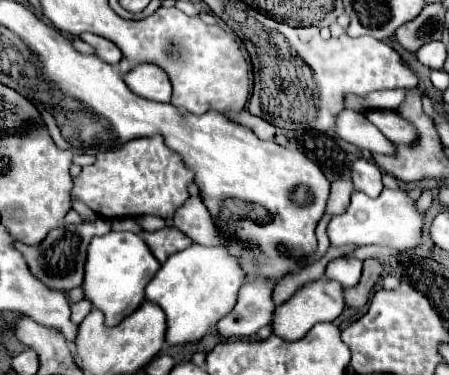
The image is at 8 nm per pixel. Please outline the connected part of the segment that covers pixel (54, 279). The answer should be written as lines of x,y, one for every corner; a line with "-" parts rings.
96,218
94,222
86,224
66,224
48,234
48,238
38,246
20,244
18,250
22,250
30,270
50,288
54,290
72,290
82,284
84,278
84,262
86,262
86,250
94,236
104,236
112,230
112,220
108,218

